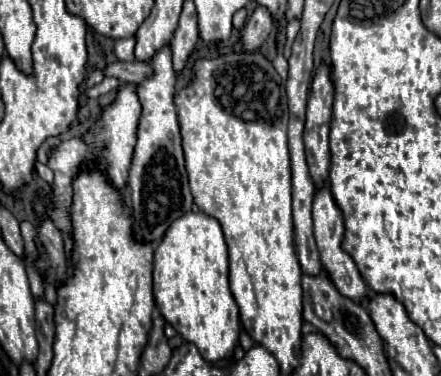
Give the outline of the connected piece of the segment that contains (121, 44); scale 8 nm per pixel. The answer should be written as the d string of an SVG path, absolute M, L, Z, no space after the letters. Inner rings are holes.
M131 36L131 38L121 38L121 40L115 42L115 54L117 54L117 58L123 60L123 62L133 62L133 60L135 60L133 50L135 50L135 36Z

